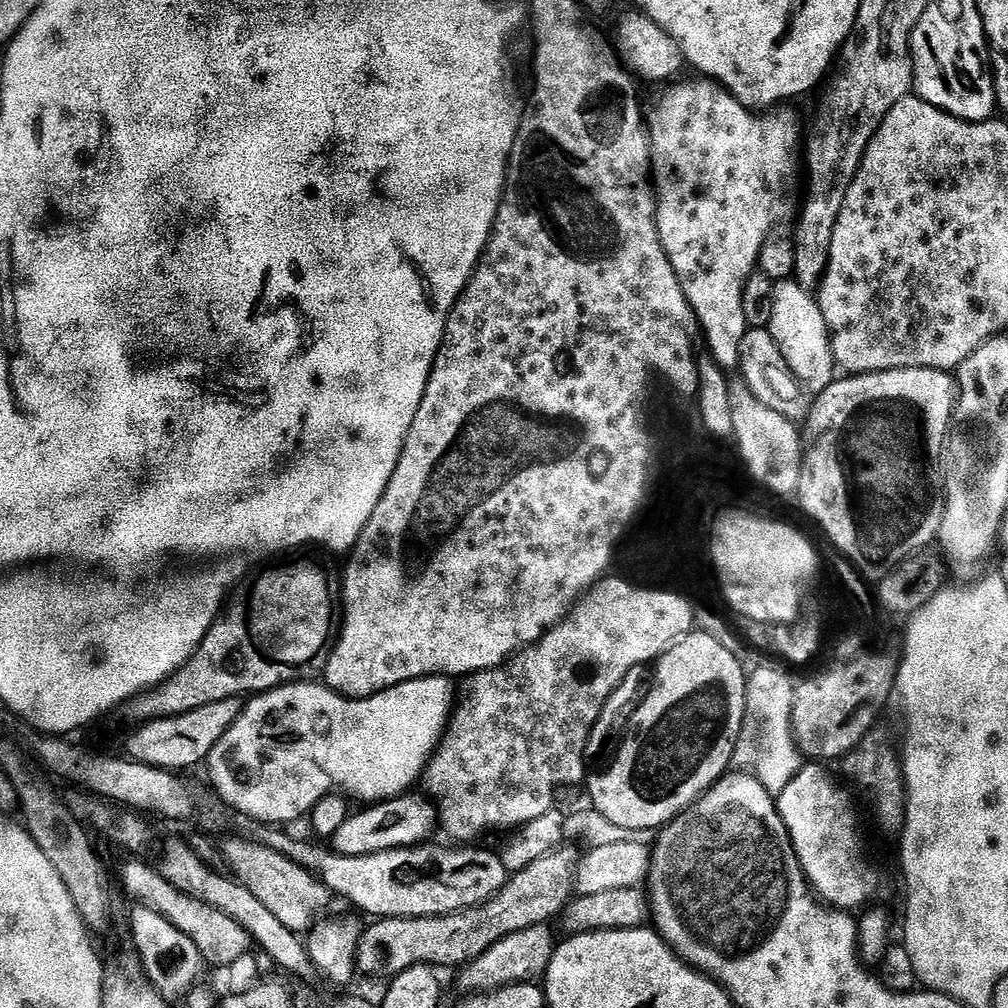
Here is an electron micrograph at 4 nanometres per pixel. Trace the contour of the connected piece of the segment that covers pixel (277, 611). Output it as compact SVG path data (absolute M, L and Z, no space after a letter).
M284 564L262 573L252 588L252 605L249 603L246 608L248 621L259 631L260 649L268 652L268 656L276 656L276 660L292 660L292 664L296 664L296 660L308 660L320 644L329 647L334 632L332 596L334 600L334 592L328 589L323 570L312 564Z

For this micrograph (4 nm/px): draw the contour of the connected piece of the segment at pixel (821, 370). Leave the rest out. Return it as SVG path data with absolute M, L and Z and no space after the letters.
M784 282L779 285L778 296L788 300L788 308L773 307L772 321L768 324L778 350L782 350L782 358L790 366L790 370L809 393L825 392L837 379L836 359L832 356L832 342L828 335L828 327L822 318L819 303L809 289L795 282Z

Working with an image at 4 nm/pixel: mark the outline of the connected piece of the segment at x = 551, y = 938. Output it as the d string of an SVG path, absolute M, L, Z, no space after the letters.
M539 924L502 938L497 944L490 946L486 954L482 954L459 973L461 986L468 994L489 994L500 988L509 988L512 984L532 982L543 977L558 945L558 937L550 929L548 924Z

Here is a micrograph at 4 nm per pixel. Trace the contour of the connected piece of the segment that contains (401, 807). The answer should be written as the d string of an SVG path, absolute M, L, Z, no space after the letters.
M427 795L395 796L392 800L381 800L365 807L365 812L353 811L342 822L338 834L332 836L331 847L340 856L365 856L382 854L395 848L415 848L418 844L431 841L432 831L438 828L438 808Z

